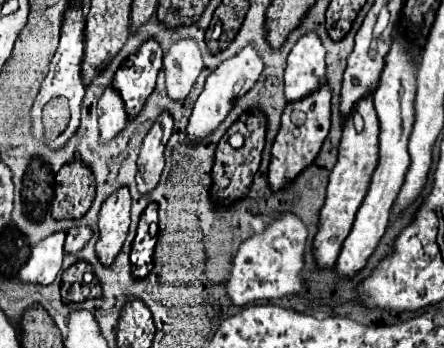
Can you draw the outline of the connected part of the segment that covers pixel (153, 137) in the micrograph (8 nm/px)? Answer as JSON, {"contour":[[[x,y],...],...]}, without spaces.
{"contour":[[[164,113],[158,117],[154,127],[148,131],[140,159],[138,159],[138,175],[136,175],[136,187],[140,195],[148,195],[160,181],[162,169],[164,169],[164,147],[172,135],[172,117]]]}

